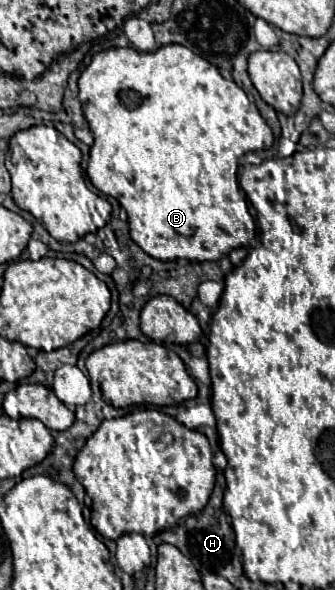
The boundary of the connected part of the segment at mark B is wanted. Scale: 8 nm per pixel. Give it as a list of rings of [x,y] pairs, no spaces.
[[[166,44],[160,46],[154,52],[140,52],[134,48],[108,48],[98,52],[90,66],[80,74],[78,78],[78,88],[80,88],[80,102],[84,108],[84,116],[90,124],[90,130],[94,134],[94,144],[90,148],[90,162],[88,162],[88,178],[90,182],[100,190],[110,196],[114,196],[128,212],[128,224],[130,224],[130,236],[132,240],[152,258],[156,260],[178,260],[186,258],[192,262],[206,262],[206,260],[220,260],[226,256],[230,250],[238,246],[248,246],[256,234],[256,224],[254,218],[248,212],[246,198],[240,194],[238,186],[238,160],[246,152],[258,152],[266,150],[274,144],[274,136],[266,120],[260,116],[256,104],[246,96],[246,92],[234,82],[226,80],[220,70],[204,60],[202,56],[194,54],[190,48],[182,44]]]

